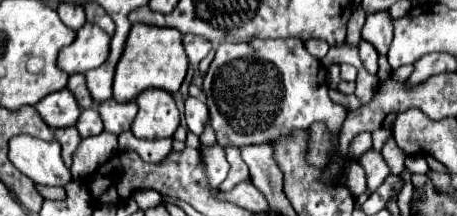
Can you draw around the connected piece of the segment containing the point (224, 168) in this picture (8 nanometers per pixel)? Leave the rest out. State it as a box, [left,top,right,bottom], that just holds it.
[199,143,229,189]

